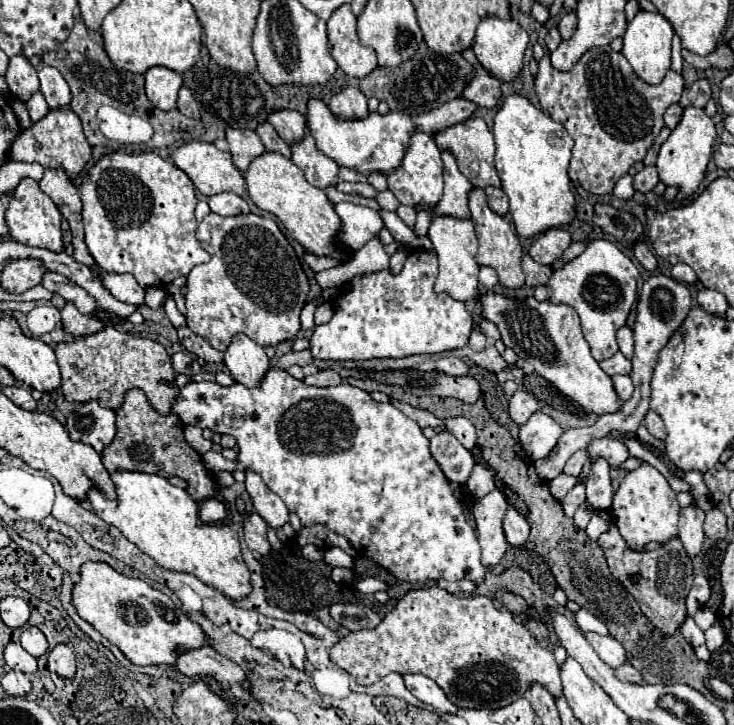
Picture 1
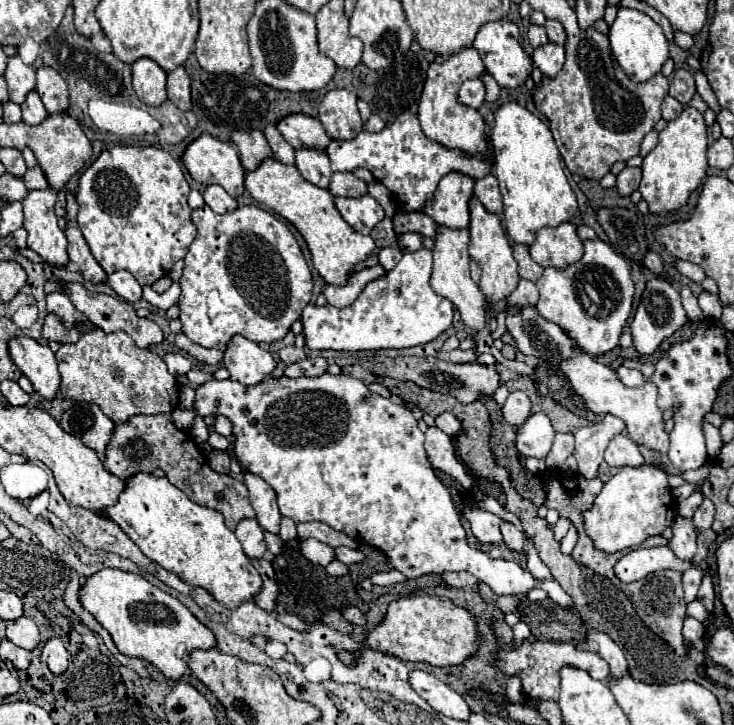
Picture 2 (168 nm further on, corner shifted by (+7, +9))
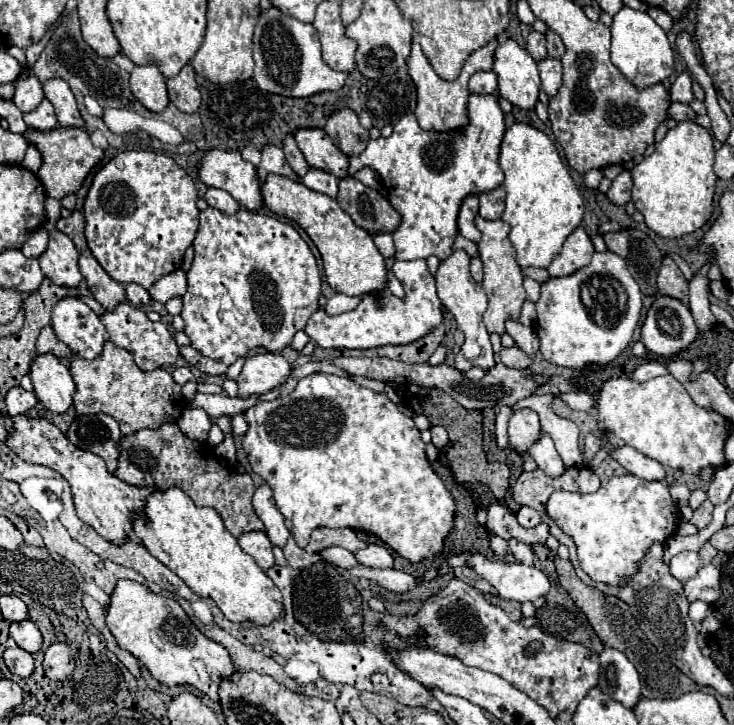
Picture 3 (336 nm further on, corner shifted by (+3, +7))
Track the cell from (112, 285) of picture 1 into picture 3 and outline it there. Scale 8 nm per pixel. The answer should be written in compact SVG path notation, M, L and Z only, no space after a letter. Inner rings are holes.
M126 284L124 290L126 290L126 300L130 304L134 304L134 306L146 306L152 300L150 294L148 294L148 290L144 290L138 284Z

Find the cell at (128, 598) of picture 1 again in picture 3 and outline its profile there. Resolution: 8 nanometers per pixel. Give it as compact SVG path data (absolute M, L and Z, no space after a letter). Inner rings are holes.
M118 580L106 606L106 624L120 648L134 654L150 674L166 686L190 684L212 700L218 700L222 676L234 672L232 658L222 644L208 640L176 600L164 598L140 582Z

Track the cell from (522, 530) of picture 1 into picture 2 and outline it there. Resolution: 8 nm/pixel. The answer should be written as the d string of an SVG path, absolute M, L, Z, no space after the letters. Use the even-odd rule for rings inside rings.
M504 522L502 524L502 536L504 536L504 544L510 550L516 550L516 552L522 552L524 550L524 534L514 524Z

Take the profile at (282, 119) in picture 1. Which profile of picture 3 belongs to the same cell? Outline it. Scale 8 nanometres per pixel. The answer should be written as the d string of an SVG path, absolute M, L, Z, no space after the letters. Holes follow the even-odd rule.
M300 128L294 134L300 152L312 168L326 170L338 178L346 176L348 156L340 152L322 128Z

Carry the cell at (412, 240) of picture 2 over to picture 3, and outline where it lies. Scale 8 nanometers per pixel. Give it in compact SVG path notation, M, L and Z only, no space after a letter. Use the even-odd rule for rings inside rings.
M472 94L468 100L468 112L470 112L470 124L466 128L454 130L454 132L442 132L442 134L422 130L416 122L416 116L406 114L396 122L390 138L380 136L378 140L370 140L366 150L360 156L350 158L348 174L354 176L364 166L376 170L382 178L384 188L390 194L390 204L396 208L396 212L400 212L400 218L402 218L400 226L396 228L396 232L392 232L392 238L396 244L396 254L394 254L396 260L418 260L418 258L428 258L430 254L436 254L440 260L444 260L446 256L450 256L454 236L458 234L456 216L458 216L462 198L468 194L488 192L500 186L504 180L504 172L498 164L498 154L500 154L500 142L502 142L506 124L504 124L504 114L498 106L496 96Z

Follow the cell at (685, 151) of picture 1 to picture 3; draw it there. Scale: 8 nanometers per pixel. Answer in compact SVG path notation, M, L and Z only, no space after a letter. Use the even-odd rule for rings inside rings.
M678 122L672 130L666 132L664 140L656 144L656 150L652 156L644 158L636 168L632 170L634 188L632 188L632 200L636 208L644 214L644 220L650 230L664 238L680 238L684 234L690 234L698 230L712 214L712 196L716 188L716 174L712 170L714 164L714 146L712 146L712 134L710 130L702 128L696 122Z

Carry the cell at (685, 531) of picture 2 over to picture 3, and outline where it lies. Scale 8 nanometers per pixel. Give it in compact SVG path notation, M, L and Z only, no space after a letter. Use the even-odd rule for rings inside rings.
M680 552L670 562L670 574L680 582L686 582L688 578L696 576L698 570L700 570L698 552Z

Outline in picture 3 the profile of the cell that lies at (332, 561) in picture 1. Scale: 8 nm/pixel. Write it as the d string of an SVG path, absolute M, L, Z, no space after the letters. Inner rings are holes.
M370 544L360 552L354 552L354 556L362 566L368 566L368 568L392 568L390 550L378 544Z

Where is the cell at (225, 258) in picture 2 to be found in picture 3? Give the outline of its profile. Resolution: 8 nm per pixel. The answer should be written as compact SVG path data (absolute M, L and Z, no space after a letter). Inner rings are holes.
M206 208L200 212L200 228L192 246L194 262L188 270L188 290L182 296L182 318L186 322L186 336L204 356L230 366L252 348L266 348L272 352L282 350L290 346L294 334L302 330L312 312L318 310L322 284L318 264L292 224L246 208L240 208L234 216L226 216L216 208Z

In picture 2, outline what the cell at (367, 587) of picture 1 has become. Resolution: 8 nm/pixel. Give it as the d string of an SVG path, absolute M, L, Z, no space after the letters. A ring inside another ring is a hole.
M388 570L388 572L374 574L370 580L372 580L372 584L378 584L378 586L390 586L390 584L396 584L396 582L406 582L408 578L398 570Z

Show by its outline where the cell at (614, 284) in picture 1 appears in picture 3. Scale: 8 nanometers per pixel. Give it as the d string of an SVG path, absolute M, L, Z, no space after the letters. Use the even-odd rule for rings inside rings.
M594 252L592 262L566 278L548 278L542 282L542 296L536 302L538 322L536 332L540 338L540 352L546 360L564 368L584 368L586 364L608 364L624 352L632 340L634 328L640 320L642 292L632 278L628 264L614 252Z

